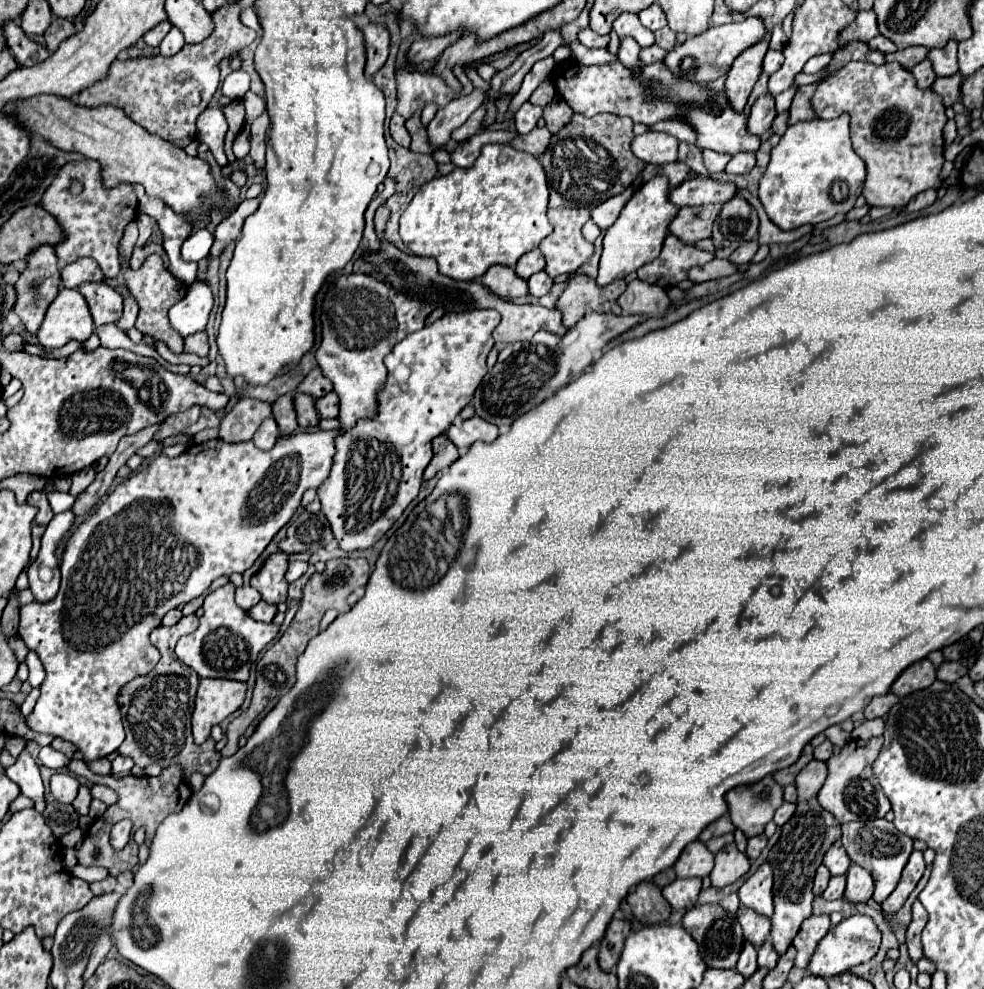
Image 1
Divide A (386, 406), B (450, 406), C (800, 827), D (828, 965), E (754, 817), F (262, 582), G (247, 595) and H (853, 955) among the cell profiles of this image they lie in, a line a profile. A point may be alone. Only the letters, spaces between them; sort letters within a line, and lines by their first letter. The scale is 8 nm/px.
A B
C
D H
E
F
G

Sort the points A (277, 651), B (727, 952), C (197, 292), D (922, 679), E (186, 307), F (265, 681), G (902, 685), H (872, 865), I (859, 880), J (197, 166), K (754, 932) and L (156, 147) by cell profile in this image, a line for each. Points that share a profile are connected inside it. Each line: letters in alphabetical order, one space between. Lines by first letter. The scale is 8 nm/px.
A F
B
C E
D G
H
I
J L
K

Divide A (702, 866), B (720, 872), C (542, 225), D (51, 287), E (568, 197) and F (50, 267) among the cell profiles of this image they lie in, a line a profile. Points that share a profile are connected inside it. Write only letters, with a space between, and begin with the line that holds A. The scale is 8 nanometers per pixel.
A
B
C
D F
E

